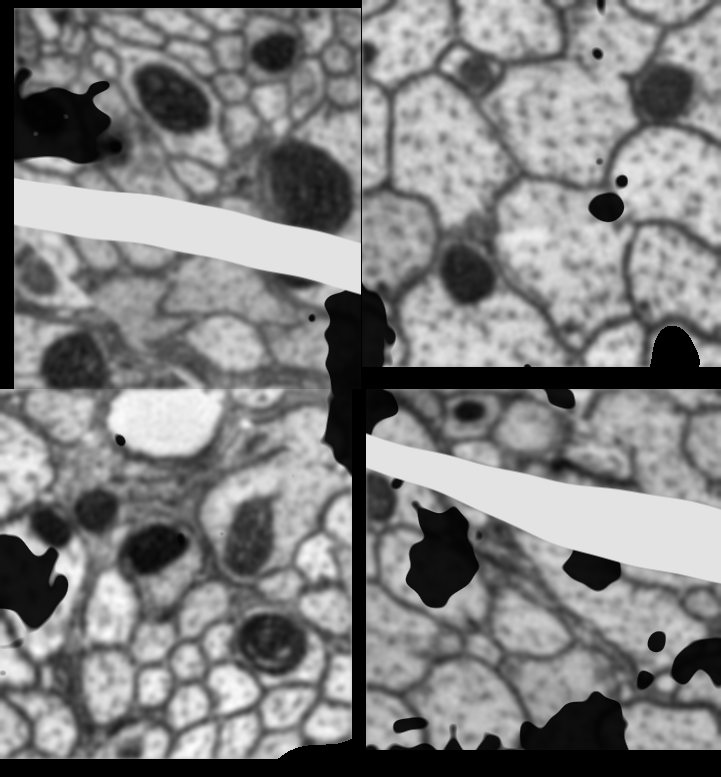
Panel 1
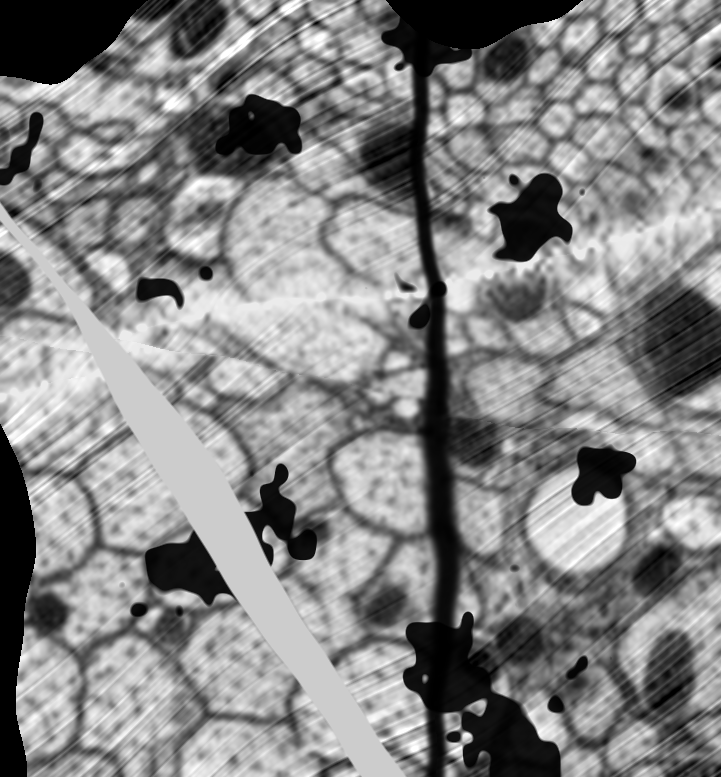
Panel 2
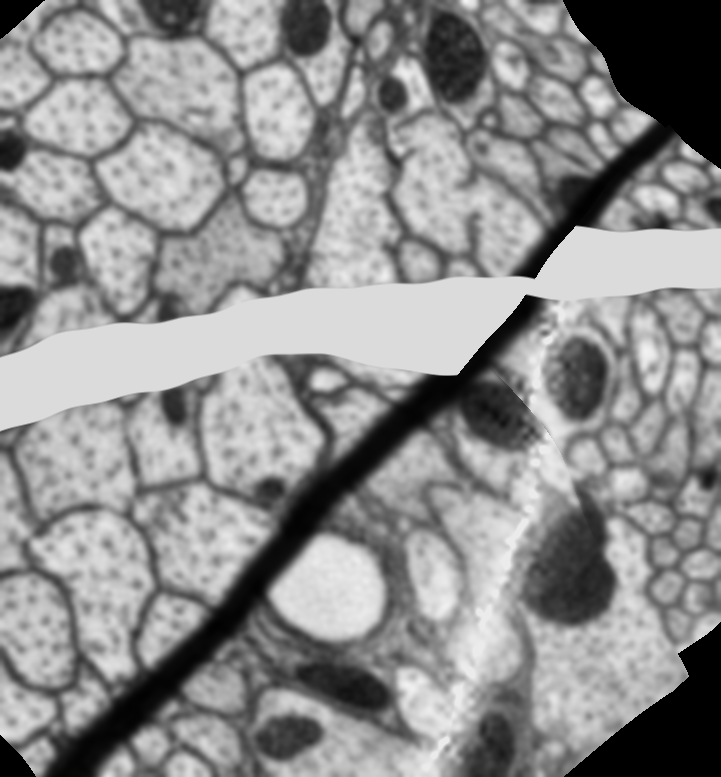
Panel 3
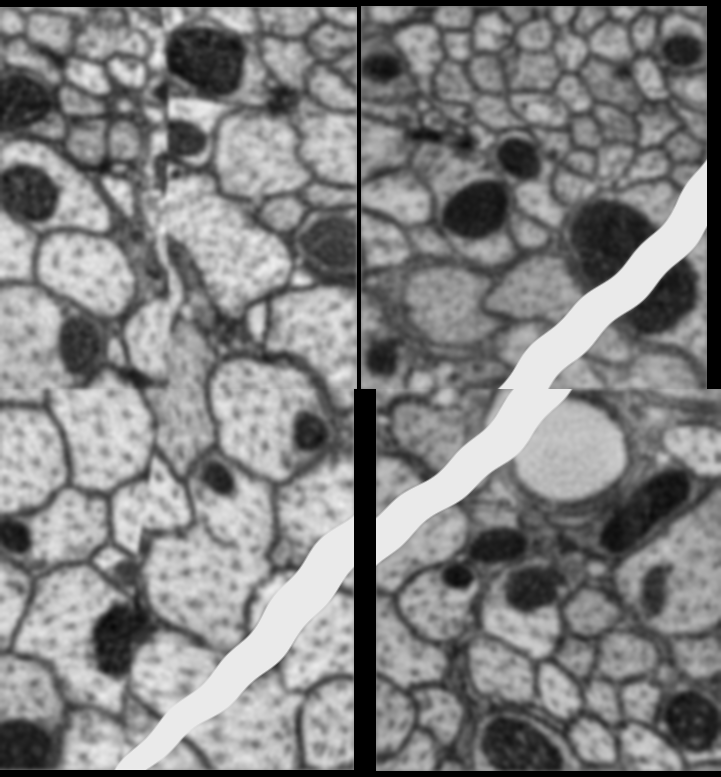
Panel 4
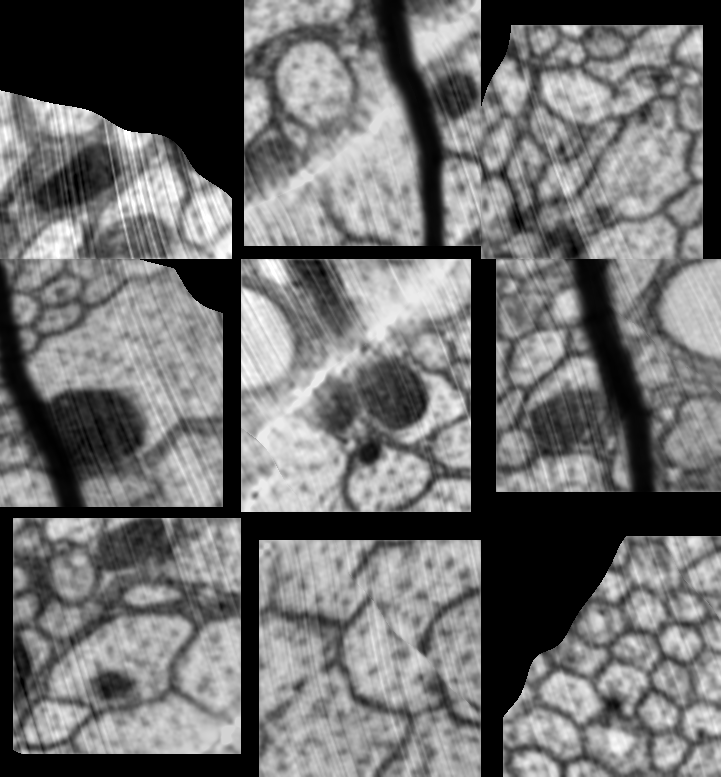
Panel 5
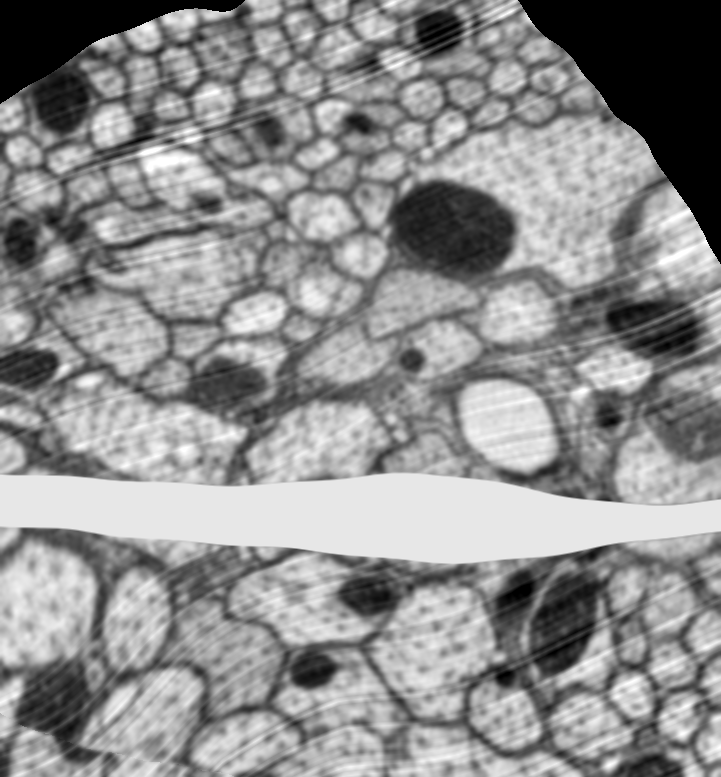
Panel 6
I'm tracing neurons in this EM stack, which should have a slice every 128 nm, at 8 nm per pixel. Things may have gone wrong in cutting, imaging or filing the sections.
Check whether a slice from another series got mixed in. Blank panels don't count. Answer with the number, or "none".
none

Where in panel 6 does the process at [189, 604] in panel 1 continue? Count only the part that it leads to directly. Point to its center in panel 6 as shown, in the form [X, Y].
[670, 607]

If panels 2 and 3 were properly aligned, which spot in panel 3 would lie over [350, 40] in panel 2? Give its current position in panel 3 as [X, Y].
[637, 127]

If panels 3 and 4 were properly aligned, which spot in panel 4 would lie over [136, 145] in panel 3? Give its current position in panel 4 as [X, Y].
[64, 420]

